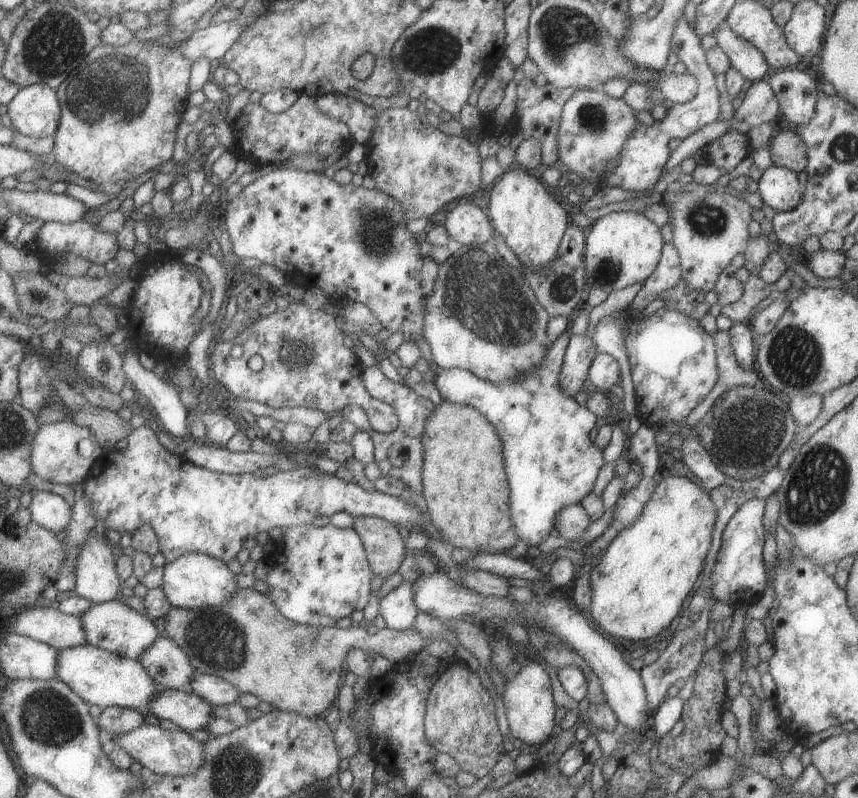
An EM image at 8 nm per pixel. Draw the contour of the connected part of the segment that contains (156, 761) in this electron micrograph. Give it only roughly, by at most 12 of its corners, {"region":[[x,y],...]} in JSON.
{"region":[[144,724],[111,736],[143,768],[169,777],[200,769],[206,744]]}

